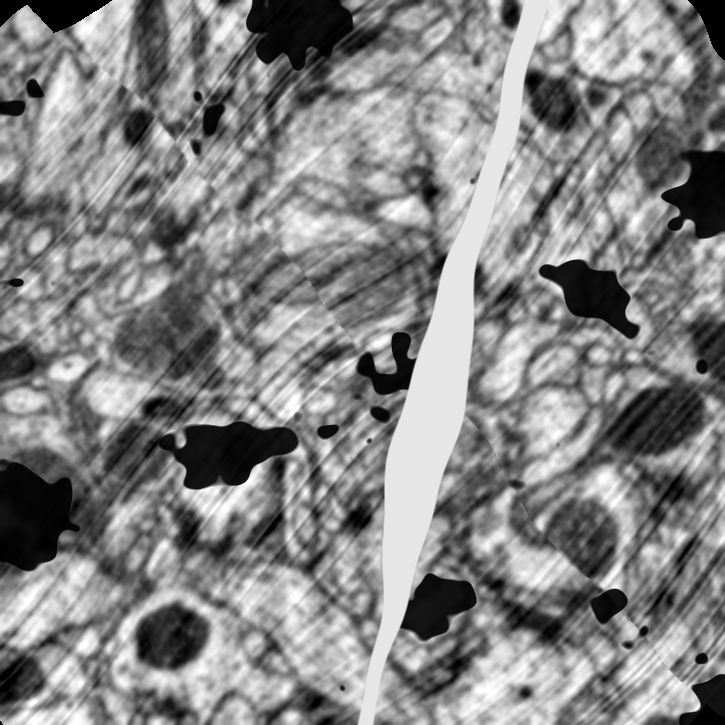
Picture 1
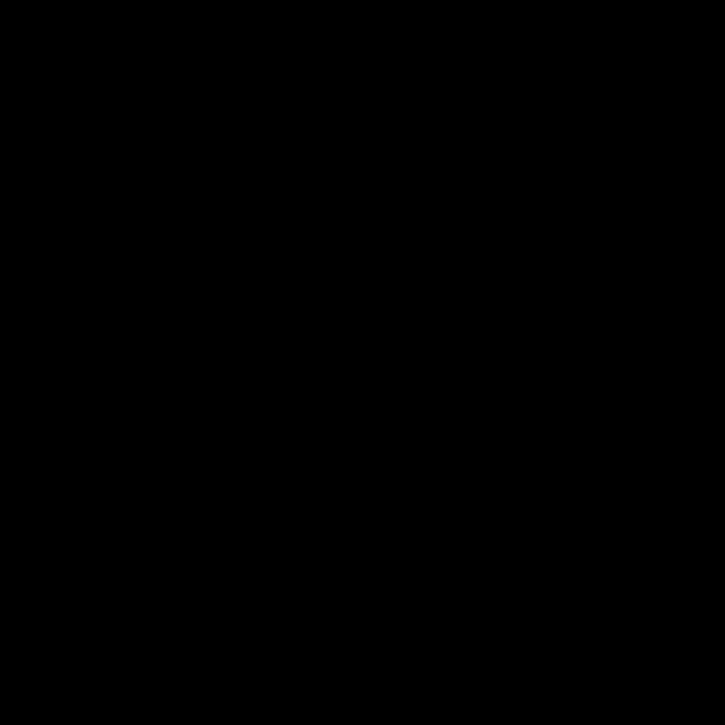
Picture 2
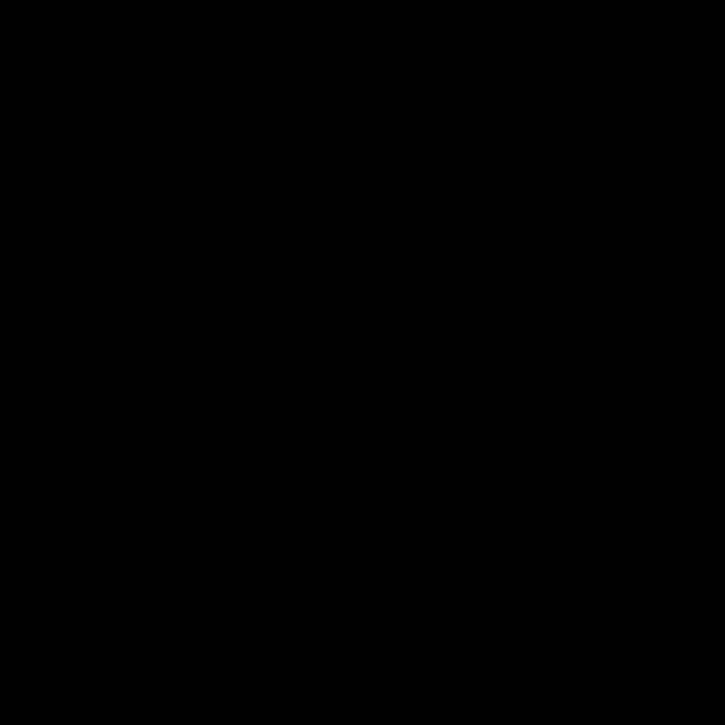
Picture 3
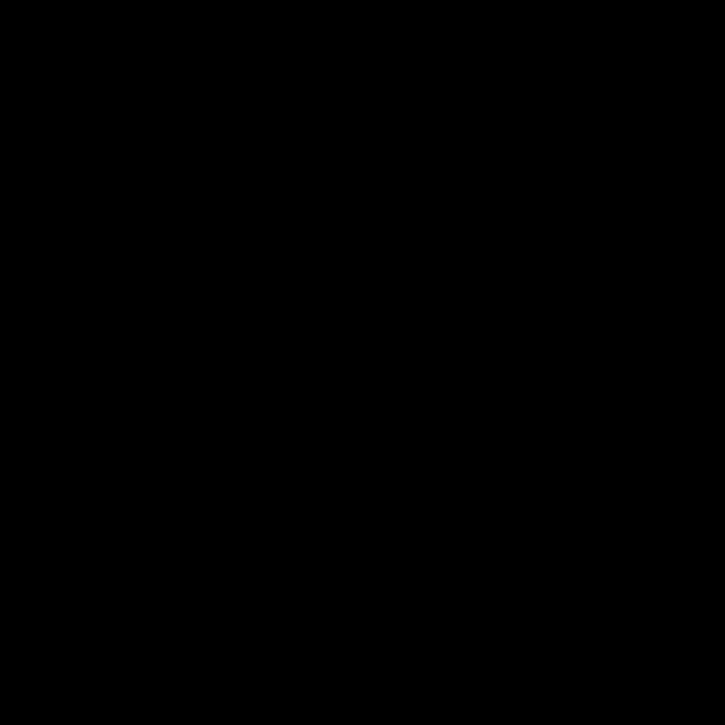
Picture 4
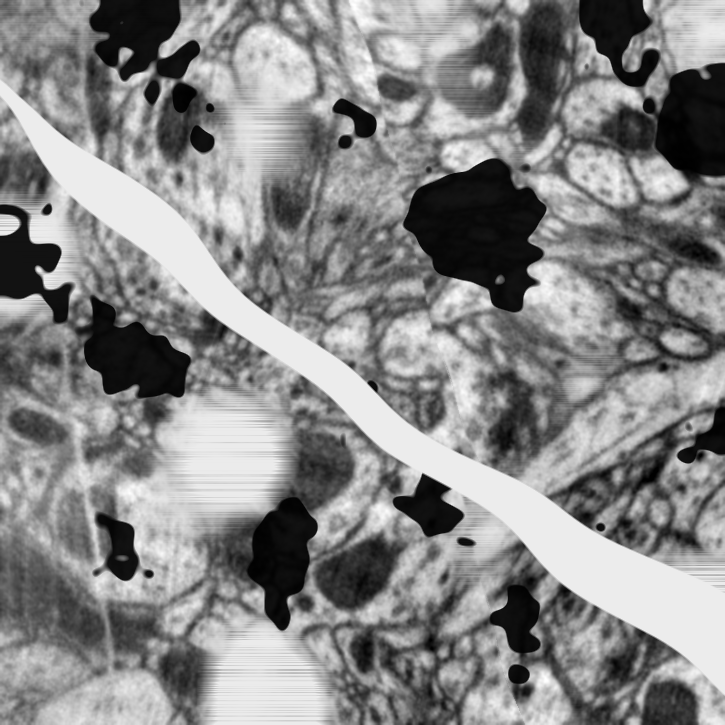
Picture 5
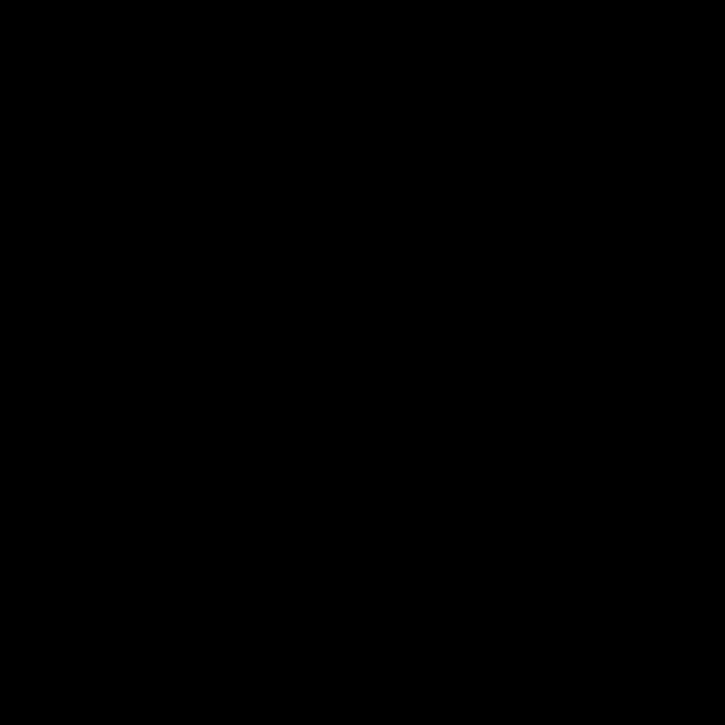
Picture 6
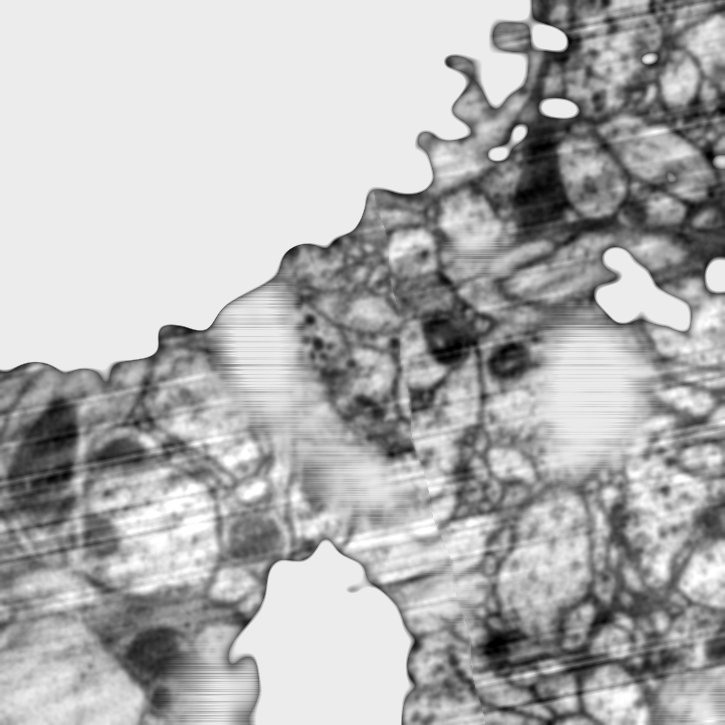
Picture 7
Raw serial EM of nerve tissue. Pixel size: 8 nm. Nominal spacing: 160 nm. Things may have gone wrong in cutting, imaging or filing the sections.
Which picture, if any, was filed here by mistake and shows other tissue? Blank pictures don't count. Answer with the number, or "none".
1

